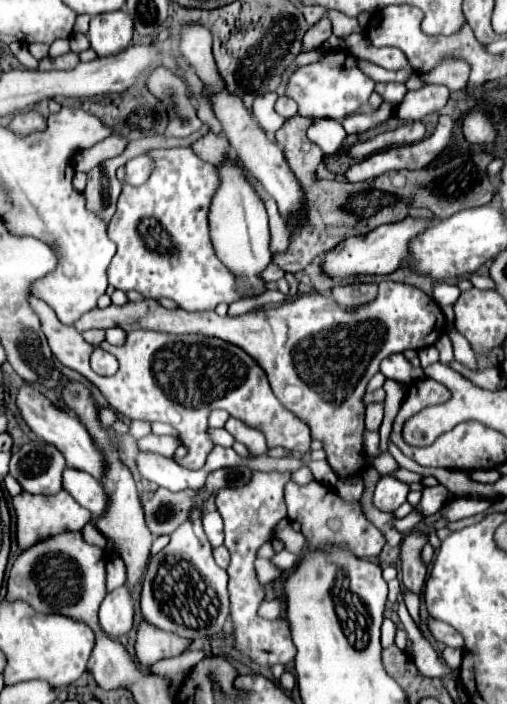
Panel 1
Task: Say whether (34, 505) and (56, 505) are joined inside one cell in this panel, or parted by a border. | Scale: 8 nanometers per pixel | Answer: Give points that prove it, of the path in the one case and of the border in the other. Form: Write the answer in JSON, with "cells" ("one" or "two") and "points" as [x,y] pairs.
{"cells":"one","points":[[45,504]]}

